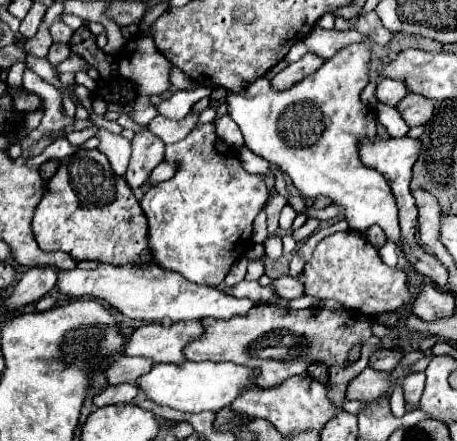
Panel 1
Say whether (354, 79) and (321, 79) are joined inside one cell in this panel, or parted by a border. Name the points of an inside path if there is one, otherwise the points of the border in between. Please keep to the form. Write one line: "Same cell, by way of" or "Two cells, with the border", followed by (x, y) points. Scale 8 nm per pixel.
Same cell, by way of (352, 75)

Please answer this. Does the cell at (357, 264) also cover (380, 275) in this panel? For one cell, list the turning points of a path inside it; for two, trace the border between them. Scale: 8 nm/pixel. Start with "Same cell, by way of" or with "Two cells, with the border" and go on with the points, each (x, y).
Same cell, by way of (366, 274)

